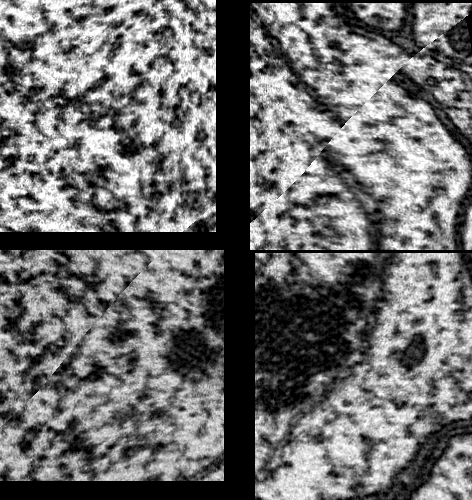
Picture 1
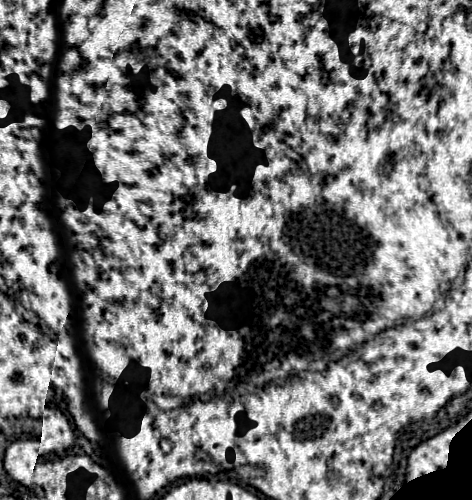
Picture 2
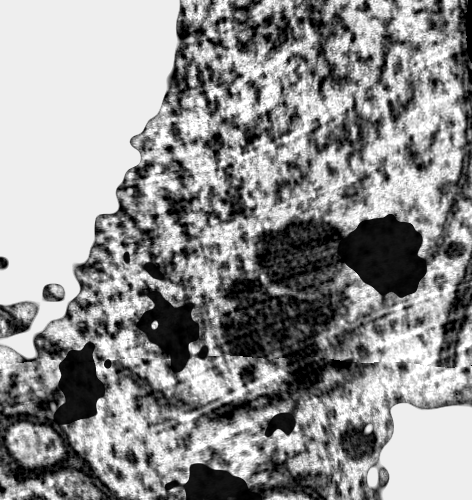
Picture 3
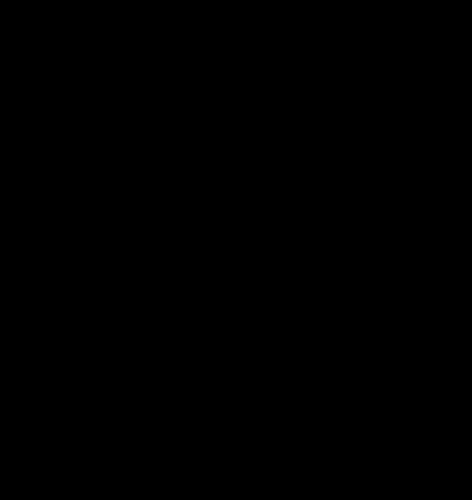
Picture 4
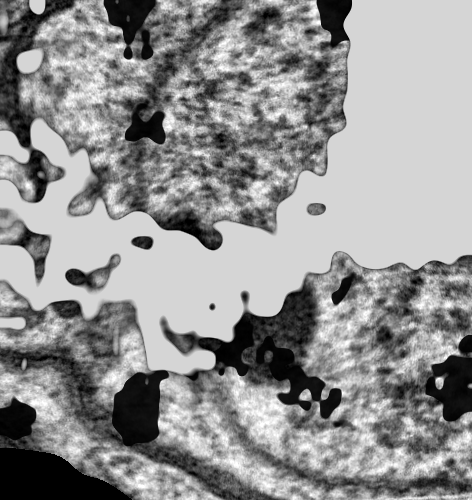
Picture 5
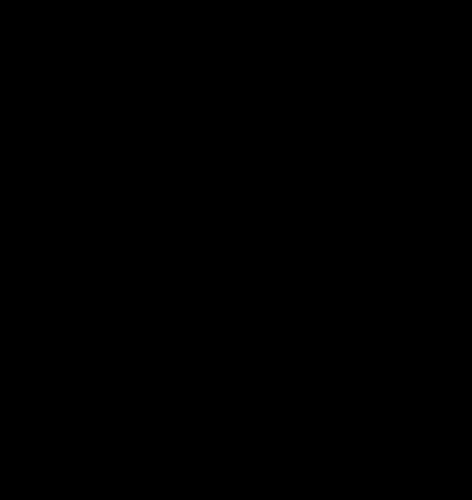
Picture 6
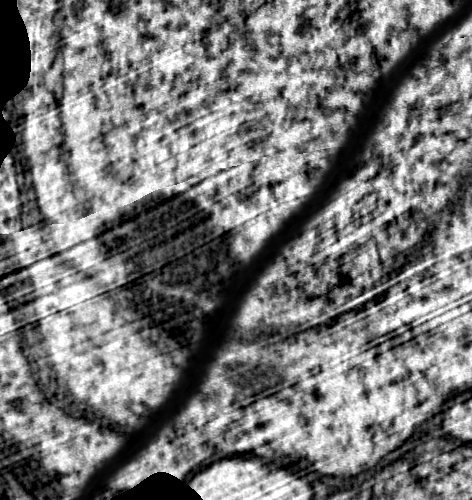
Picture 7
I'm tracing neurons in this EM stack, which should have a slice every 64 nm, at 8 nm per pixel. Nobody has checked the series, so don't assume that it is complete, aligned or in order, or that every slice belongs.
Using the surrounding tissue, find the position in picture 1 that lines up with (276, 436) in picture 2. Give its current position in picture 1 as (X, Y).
(424, 313)

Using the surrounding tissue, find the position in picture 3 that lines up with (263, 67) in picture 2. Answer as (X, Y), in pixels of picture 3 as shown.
(248, 75)

